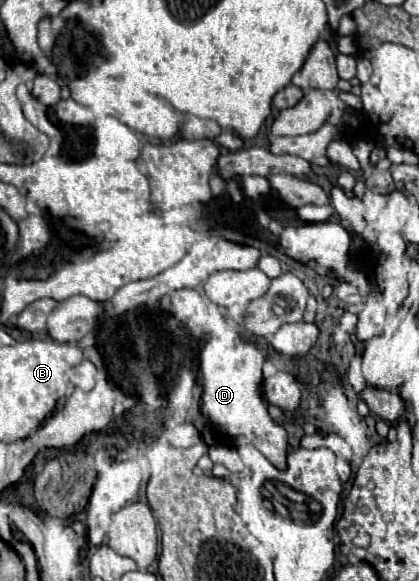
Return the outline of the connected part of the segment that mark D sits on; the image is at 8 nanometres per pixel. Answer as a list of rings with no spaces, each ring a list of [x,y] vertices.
[[[212,337],[204,351],[202,351],[202,363],[200,371],[204,375],[204,393],[202,393],[202,413],[222,429],[240,429],[240,427],[252,427],[256,437],[256,447],[264,457],[278,469],[286,469],[286,453],[288,449],[288,433],[284,427],[276,425],[268,413],[268,405],[260,395],[260,383],[262,383],[262,365],[264,365],[264,353],[248,341],[232,343],[232,347],[226,349],[226,341]]]

